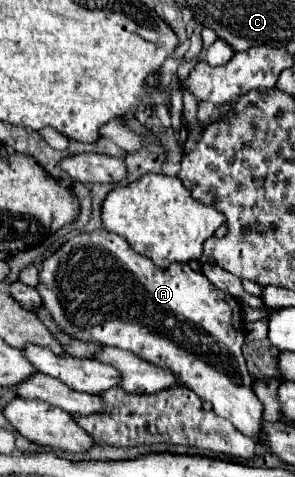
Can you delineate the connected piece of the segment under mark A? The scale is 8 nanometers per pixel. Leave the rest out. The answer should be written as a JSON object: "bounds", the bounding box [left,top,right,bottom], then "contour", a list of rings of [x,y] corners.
{"bounds":[36,230,264,436],"contour":[[[94,230],[74,236],[44,260],[36,290],[44,298],[44,308],[50,310],[52,318],[66,334],[86,342],[96,340],[106,346],[130,350],[144,360],[152,360],[152,364],[172,368],[184,386],[194,390],[200,400],[214,406],[218,416],[230,420],[244,436],[260,436],[264,406],[252,390],[252,380],[242,356],[244,322],[240,302],[218,290],[202,272],[194,272],[188,264],[172,264],[172,268],[162,270],[146,256],[134,252],[122,236],[108,230]]]}

